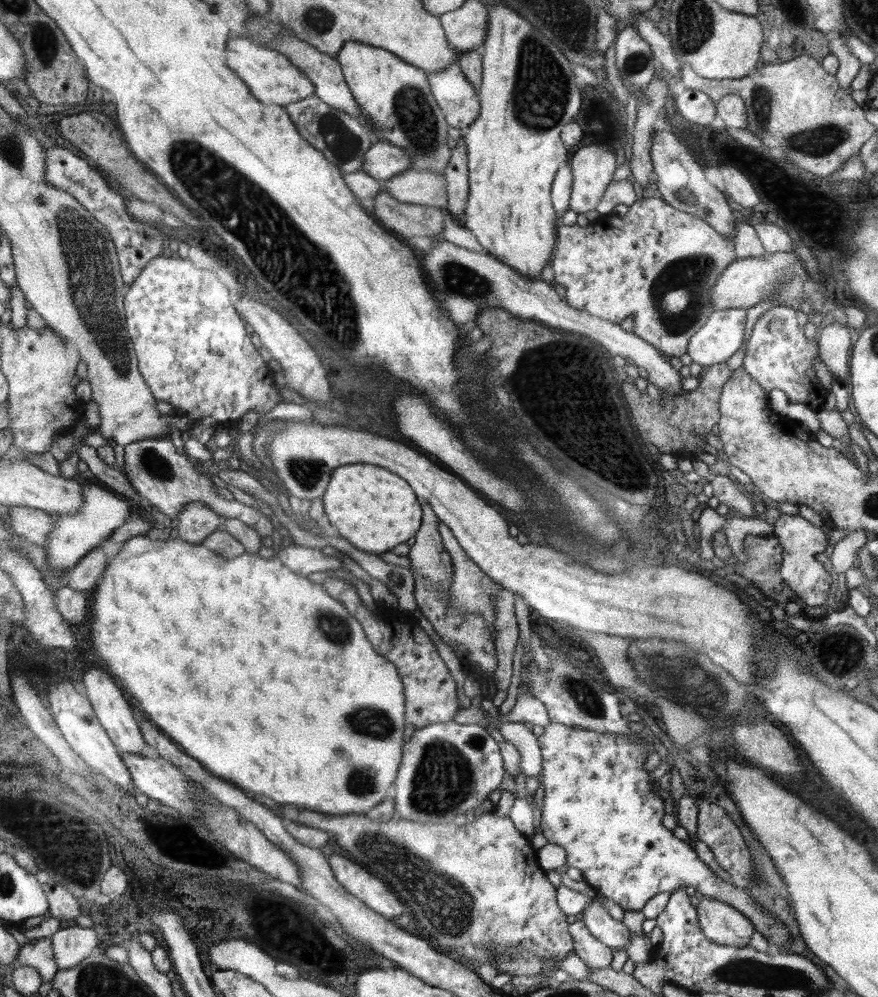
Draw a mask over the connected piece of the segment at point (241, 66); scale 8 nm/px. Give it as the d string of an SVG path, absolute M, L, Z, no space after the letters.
M230 37L226 42L226 65L236 71L236 75L246 83L250 92L264 104L279 104L285 107L312 96L314 83L297 66L294 66L284 54L264 45L258 45L248 37Z

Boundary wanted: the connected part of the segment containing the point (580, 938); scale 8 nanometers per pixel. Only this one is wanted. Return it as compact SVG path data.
M583 920L570 924L568 931L574 939L576 954L586 963L586 966L594 970L610 967L614 956L613 950L592 936Z

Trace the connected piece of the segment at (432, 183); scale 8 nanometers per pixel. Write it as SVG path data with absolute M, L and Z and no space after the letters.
M410 169L384 181L382 189L398 202L421 204L441 210L448 206L446 180L442 174Z

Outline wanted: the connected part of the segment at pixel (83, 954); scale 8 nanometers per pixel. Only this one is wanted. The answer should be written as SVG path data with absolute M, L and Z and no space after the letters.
M73 928L58 930L51 937L54 962L58 968L74 968L97 949L98 937L93 929Z

